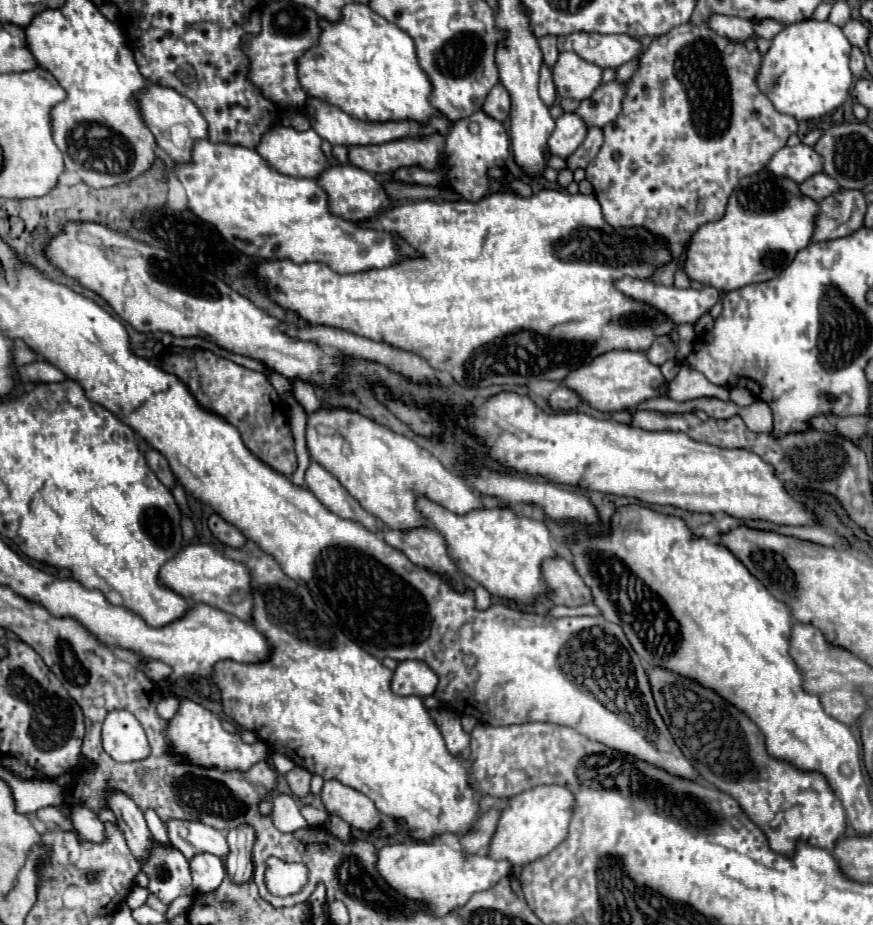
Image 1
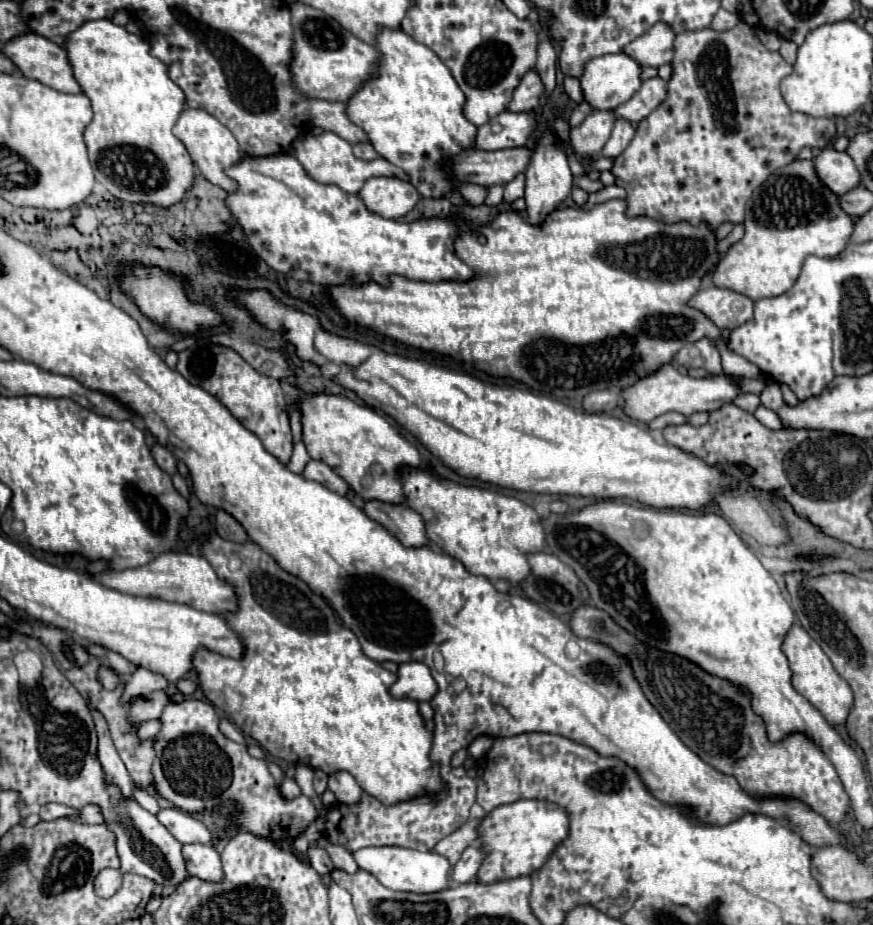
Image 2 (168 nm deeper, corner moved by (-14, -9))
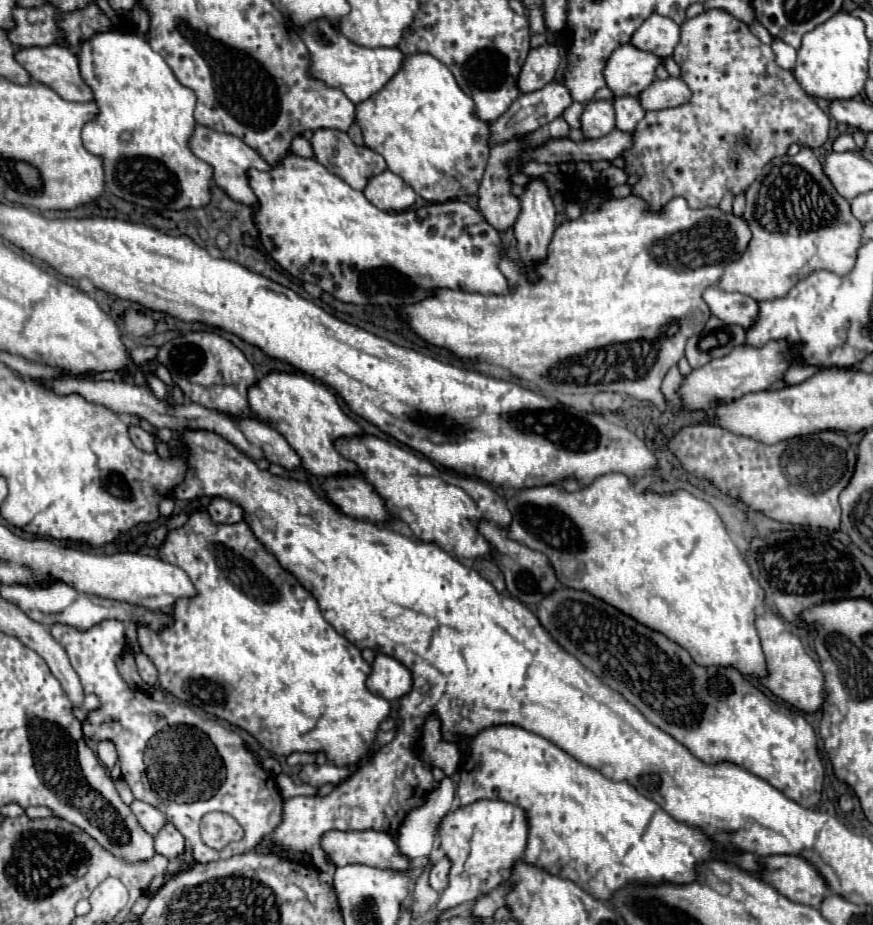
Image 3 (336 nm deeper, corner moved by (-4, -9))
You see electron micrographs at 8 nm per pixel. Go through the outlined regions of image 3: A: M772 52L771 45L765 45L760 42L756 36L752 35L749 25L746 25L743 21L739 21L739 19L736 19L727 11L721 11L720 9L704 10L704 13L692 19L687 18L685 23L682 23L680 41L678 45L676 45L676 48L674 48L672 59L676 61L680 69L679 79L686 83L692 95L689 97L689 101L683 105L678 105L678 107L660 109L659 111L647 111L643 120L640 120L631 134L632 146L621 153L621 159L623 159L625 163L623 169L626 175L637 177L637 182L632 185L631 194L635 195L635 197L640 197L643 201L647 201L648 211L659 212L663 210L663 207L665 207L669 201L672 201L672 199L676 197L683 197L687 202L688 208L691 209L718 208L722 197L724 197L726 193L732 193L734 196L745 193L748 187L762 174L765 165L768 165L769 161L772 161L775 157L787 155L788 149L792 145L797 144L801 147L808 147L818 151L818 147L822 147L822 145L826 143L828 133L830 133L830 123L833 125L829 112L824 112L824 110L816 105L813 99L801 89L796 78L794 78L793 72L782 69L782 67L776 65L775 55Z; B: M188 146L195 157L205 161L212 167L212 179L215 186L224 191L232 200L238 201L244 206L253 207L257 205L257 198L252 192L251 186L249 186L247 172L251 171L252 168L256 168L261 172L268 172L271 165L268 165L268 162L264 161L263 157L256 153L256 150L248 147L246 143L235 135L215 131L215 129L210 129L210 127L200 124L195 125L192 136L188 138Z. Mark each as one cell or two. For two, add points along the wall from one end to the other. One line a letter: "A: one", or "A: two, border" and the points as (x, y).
A: one
B: one

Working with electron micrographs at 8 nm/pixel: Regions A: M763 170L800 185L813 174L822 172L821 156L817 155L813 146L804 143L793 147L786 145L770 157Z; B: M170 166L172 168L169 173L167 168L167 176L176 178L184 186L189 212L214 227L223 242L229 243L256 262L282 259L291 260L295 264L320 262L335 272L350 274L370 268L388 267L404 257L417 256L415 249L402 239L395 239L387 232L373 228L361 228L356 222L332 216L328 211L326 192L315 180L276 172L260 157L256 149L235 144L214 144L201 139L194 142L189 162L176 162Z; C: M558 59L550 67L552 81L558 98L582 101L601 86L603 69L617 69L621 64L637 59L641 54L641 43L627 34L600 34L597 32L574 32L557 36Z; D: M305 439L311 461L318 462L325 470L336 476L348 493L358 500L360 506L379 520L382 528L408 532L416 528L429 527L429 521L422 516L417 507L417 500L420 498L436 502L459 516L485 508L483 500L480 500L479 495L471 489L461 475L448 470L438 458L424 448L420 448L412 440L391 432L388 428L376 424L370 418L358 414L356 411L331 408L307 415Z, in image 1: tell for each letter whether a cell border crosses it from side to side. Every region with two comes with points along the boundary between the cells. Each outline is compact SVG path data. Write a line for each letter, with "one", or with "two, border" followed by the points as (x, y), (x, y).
A: one
B: one
C: two, border (559, 53), (562, 51), (573, 51), (582, 59), (594, 63), (602, 69)
D: one

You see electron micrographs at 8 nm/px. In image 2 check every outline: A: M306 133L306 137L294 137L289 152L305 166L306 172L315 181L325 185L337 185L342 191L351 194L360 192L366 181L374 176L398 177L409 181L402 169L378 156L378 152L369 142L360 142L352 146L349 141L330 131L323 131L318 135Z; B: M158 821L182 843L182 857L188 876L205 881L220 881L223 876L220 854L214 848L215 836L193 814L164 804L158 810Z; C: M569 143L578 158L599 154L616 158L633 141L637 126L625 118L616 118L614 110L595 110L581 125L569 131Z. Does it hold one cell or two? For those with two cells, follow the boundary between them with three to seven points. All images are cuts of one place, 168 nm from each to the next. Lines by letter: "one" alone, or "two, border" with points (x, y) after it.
A: two, border (353, 146), (353, 153), (364, 160), (379, 156)
B: two, border (183, 844), (187, 842), (201, 842), (213, 846)
C: two, border (617, 118), (611, 128), (609, 137), (601, 149), (601, 153)

